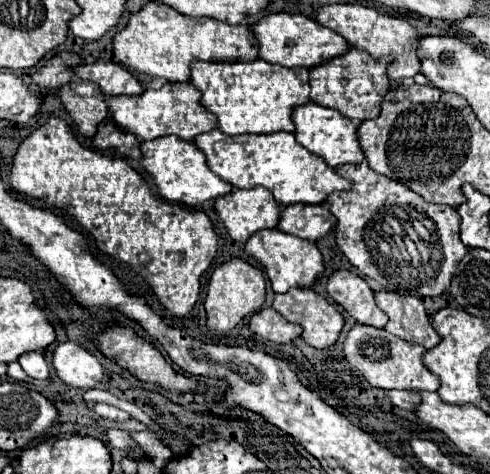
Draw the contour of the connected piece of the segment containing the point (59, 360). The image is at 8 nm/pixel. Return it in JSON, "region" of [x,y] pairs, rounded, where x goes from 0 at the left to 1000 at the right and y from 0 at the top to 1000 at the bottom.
{"region":[[[151,722],[118,726],[106,751],[106,768],[118,797],[151,819],[192,819],[192,810],[200,810],[212,793],[208,768],[176,734]]]}

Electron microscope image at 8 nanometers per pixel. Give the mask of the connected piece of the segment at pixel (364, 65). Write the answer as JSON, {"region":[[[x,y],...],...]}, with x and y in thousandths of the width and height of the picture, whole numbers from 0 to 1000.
{"region":[[[714,101],[706,114],[633,143],[633,186],[637,186],[633,211],[653,224],[690,232],[694,241],[702,241],[727,262],[735,262],[739,253],[763,249],[771,245],[776,215],[788,190],[796,186],[796,169],[788,160],[788,135],[792,135],[792,122],[763,127],[755,122],[751,110]]]}

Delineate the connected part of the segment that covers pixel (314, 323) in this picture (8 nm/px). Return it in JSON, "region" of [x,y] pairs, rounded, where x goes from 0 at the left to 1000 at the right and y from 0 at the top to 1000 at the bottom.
{"region":[[[592,608],[580,620],[563,620],[559,624],[559,641],[555,641],[588,679],[604,679],[620,692],[616,713],[624,726],[641,730],[641,734],[673,734],[686,717],[690,705],[702,688],[698,662],[653,620],[645,620],[637,608]]]}

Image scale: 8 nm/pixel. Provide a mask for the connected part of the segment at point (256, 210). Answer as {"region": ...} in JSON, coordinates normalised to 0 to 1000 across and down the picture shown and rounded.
{"region":[[[518,392],[510,401],[478,397],[478,405],[441,418],[437,439],[469,502],[494,515],[527,485],[563,481],[571,451],[571,435],[535,392]]]}

